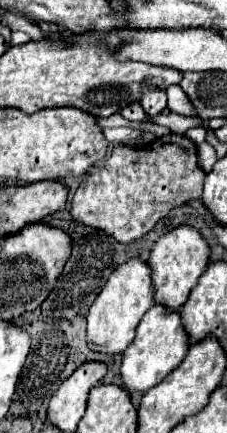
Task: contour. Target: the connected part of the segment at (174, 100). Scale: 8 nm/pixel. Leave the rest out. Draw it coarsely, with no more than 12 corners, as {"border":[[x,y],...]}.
{"border":[[179,85],[167,87],[167,107],[181,115],[195,115]]}

